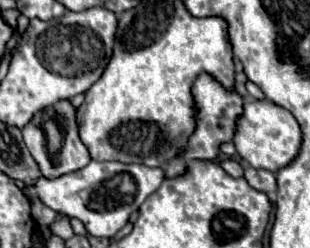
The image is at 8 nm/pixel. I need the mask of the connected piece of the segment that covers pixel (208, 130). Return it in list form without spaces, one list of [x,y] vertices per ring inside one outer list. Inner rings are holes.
[[[200,75],[192,87],[192,93],[194,93],[194,99],[196,99],[196,105],[200,109],[198,113],[198,125],[196,125],[196,131],[194,135],[190,137],[190,143],[188,143],[188,149],[178,155],[174,161],[170,161],[170,165],[166,167],[166,177],[172,177],[172,175],[180,175],[186,171],[186,163],[188,161],[194,161],[194,159],[200,159],[200,161],[208,161],[208,159],[216,159],[218,153],[220,153],[220,143],[224,141],[232,141],[232,135],[234,135],[234,121],[236,117],[240,115],[242,111],[242,97],[238,93],[230,93],[230,91],[224,91],[224,87],[220,87],[212,77],[208,75]]]

